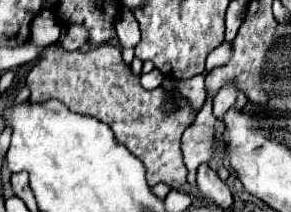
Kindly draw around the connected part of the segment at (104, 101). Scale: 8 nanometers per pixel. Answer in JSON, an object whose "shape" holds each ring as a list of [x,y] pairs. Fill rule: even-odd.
{"shape":[[[105,44],[93,50],[47,50],[39,64],[27,74],[27,86],[31,90],[31,104],[59,100],[73,112],[93,116],[109,124],[115,140],[127,146],[145,164],[149,186],[165,182],[171,188],[181,188],[187,182],[181,134],[195,120],[197,112],[183,96],[173,96],[163,88],[145,90],[139,84],[139,76],[123,62],[121,48]],[[165,104],[171,104],[171,112],[165,110]]]}

